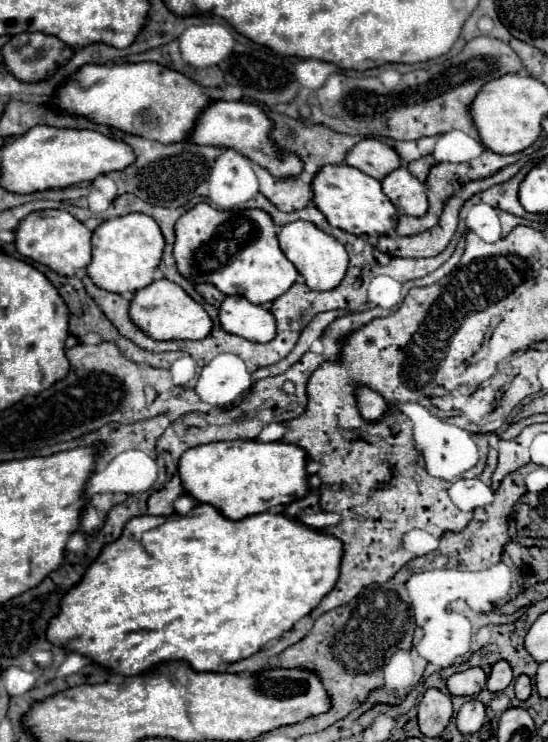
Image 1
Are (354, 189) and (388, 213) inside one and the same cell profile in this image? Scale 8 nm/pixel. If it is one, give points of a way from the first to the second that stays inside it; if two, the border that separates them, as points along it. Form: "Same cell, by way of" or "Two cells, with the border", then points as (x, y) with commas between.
Same cell, by way of (372, 207)

